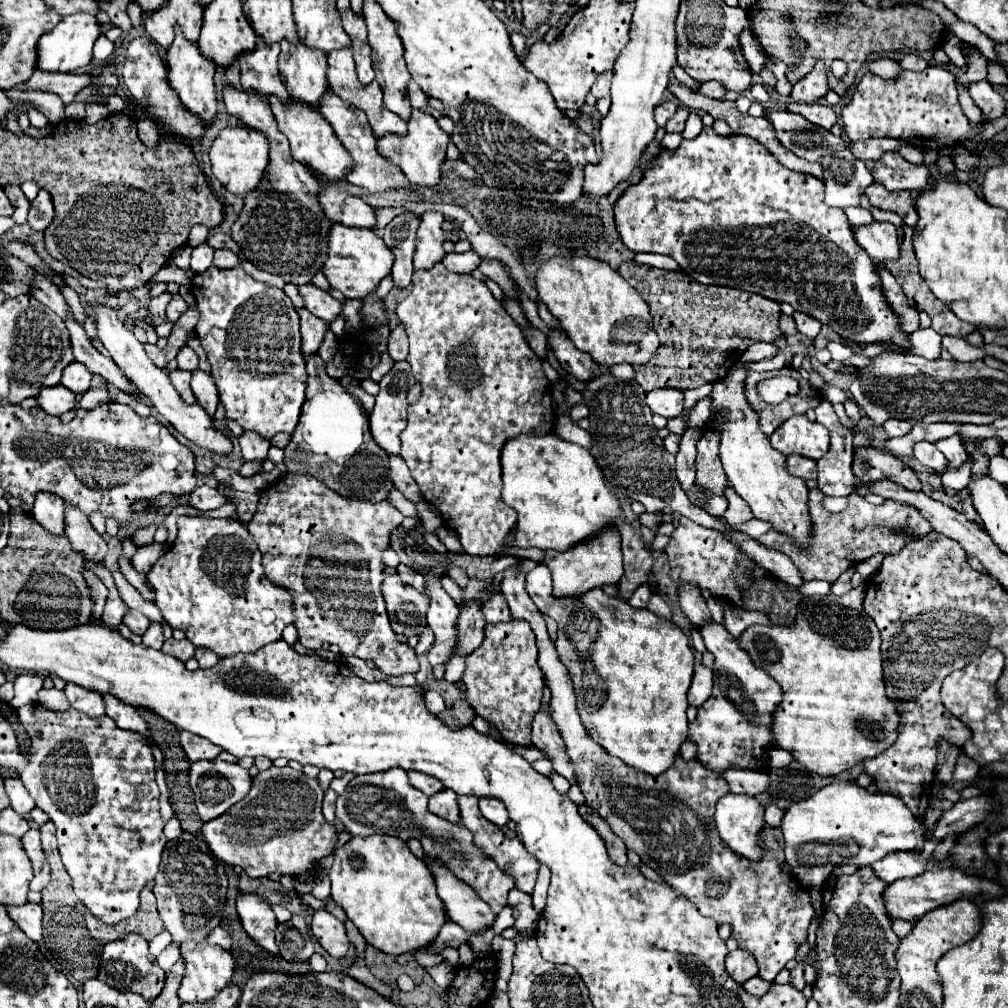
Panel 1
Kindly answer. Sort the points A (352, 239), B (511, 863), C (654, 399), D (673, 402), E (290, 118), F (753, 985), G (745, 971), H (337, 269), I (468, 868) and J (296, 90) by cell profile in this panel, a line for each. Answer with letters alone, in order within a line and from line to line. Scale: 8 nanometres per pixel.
A H
B
C D
E
F
G
I
J

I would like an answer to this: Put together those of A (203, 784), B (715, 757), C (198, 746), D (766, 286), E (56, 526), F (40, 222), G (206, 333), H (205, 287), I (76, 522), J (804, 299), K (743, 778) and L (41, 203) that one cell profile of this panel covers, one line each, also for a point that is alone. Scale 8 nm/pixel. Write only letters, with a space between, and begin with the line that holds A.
A
B
C
D J
E
F L
G H
I
K

